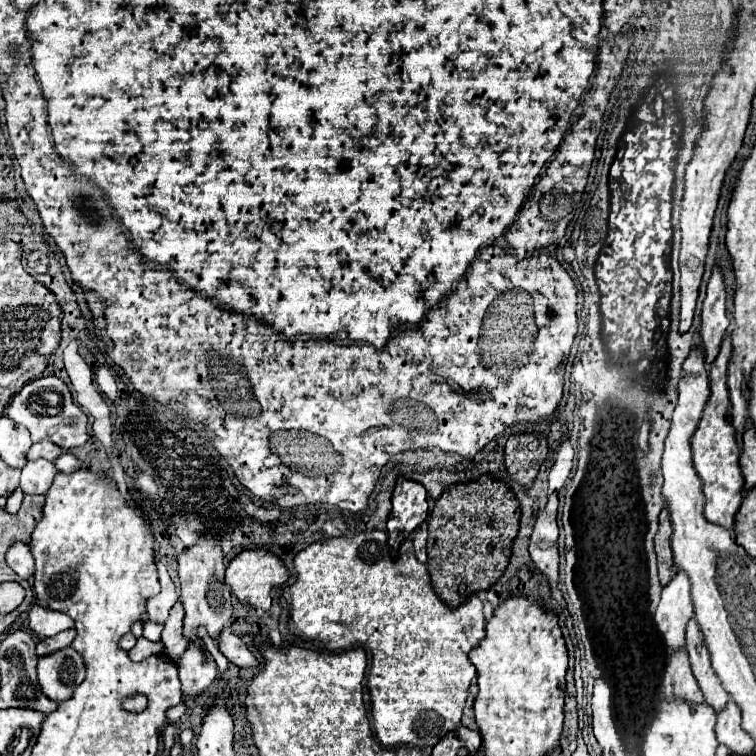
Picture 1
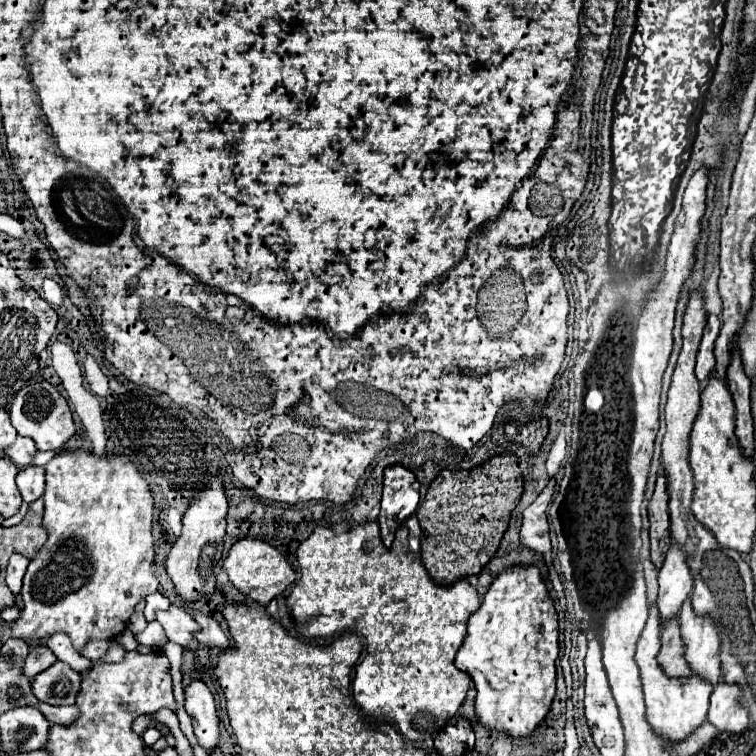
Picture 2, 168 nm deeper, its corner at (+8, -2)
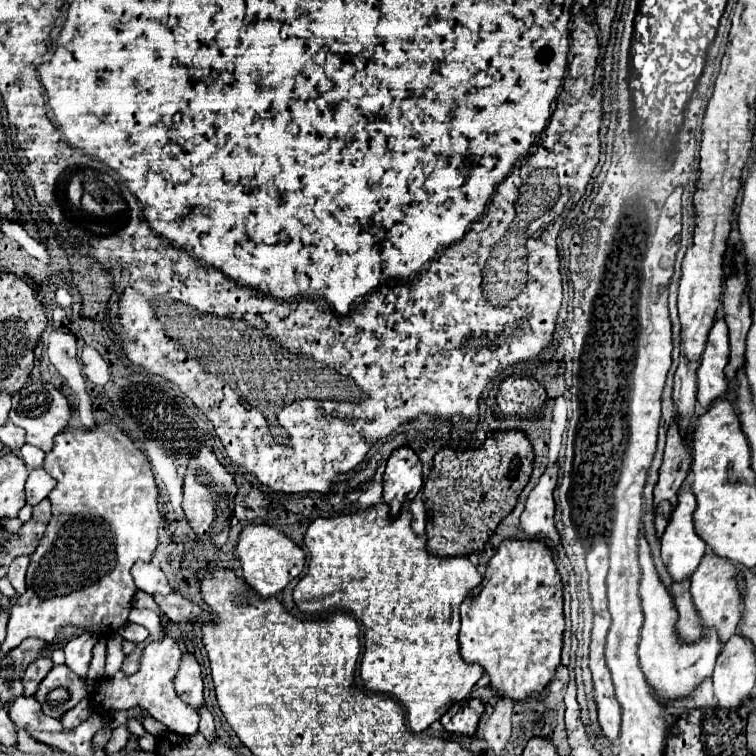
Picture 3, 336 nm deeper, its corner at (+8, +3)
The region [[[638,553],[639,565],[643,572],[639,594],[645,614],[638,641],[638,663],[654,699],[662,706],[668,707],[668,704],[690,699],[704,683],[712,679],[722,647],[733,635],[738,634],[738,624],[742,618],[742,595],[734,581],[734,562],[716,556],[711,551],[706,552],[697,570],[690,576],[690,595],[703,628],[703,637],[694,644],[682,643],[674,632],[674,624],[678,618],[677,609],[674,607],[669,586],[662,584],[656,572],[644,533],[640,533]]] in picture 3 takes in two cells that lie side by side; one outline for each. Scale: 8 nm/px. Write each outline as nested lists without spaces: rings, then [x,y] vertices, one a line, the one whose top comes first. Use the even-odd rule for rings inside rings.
[[[640,533],[638,553],[639,565],[643,572],[639,594],[643,602],[643,614],[645,614],[643,628],[640,630],[640,641],[638,641],[638,663],[654,699],[662,706],[668,707],[668,704],[690,699],[704,683],[712,679],[722,646],[718,643],[718,635],[714,631],[703,631],[701,640],[694,644],[685,644],[678,639],[674,632],[678,612],[674,607],[669,586],[662,584],[656,572],[650,546],[644,533]]]
[[[708,551],[690,576],[690,595],[697,611],[699,623],[703,631],[714,631],[718,635],[718,643],[722,647],[733,635],[738,634],[738,624],[742,618],[742,595],[734,581],[736,565],[733,561],[716,556]]]

